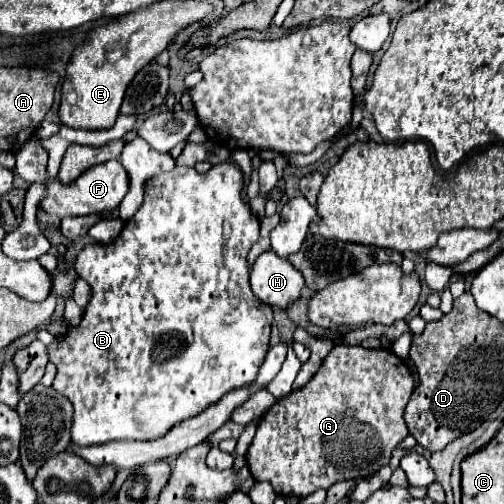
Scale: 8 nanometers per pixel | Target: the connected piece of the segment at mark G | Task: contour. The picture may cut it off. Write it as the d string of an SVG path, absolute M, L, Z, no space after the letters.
M335 345L335 347L331 349L331 353L325 357L325 361L323 361L323 365L319 367L319 371L313 375L313 379L311 379L303 389L291 391L287 397L277 399L277 401L273 403L273 407L261 417L261 421L259 421L259 425L257 425L255 439L253 439L253 443L251 443L249 451L247 451L247 465L249 465L249 469L251 469L251 473L253 473L253 479L255 479L255 481L269 481L269 483L273 485L275 493L281 495L281 497L293 495L293 497L299 497L299 499L301 499L301 497L311 495L311 493L317 491L317 489L329 489L329 487L335 485L337 481L349 481L349 479L361 481L361 479L371 477L371 475L377 473L383 465L389 465L391 453L393 453L395 447L409 435L407 425L405 425L405 421L403 421L403 409L405 409L405 405L407 405L407 401L409 401L413 389L415 389L413 375L409 373L409 369L407 369L407 365L403 363L403 359L399 359L393 351L389 351L389 349L365 349L365 347L361 347L361 345Z

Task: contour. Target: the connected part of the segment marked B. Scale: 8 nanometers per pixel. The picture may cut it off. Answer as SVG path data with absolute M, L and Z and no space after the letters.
M219 163L213 165L207 173L197 173L193 167L181 167L177 165L173 171L165 175L155 175L145 183L145 199L141 207L137 209L137 215L133 219L127 219L121 235L109 243L87 243L77 259L75 269L79 277L83 277L91 287L91 299L85 307L85 315L81 321L81 327L77 331L69 331L63 337L55 337L55 341L49 345L51 361L57 365L57 377L53 381L53 389L71 399L75 407L73 427L71 427L71 439L75 445L101 445L115 439L133 439L133 441L151 441L157 437L163 437L171 427L177 423L191 419L193 415L203 413L209 405L217 403L223 395L241 389L257 379L257 371L269 351L269 333L271 333L271 321L273 311L269 305L259 301L251 287L249 287L249 263L247 253L251 245L257 241L259 235L259 221L251 213L249 205L241 199L243 189L243 175L233 163Z

